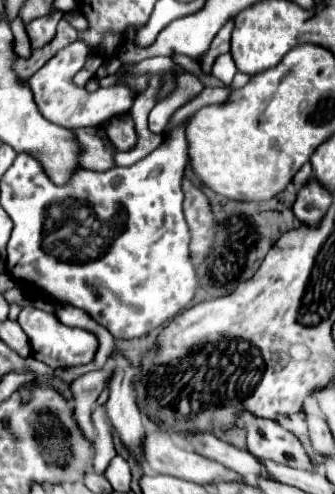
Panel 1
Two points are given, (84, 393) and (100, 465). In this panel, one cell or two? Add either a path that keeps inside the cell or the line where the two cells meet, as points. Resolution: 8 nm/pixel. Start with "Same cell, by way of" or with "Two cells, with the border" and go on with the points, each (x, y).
Two cells, with the border (94, 441), (94, 439), (96, 438), (96, 429), (94, 429), (94, 424), (92, 423), (92, 411), (96, 408), (96, 405)

